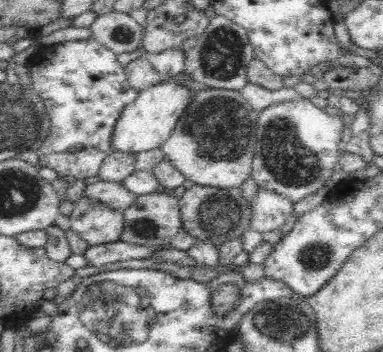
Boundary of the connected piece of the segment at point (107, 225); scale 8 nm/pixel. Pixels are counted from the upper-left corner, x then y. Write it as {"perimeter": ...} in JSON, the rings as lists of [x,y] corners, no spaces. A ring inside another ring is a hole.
{"perimeter":[[[82,197],[69,215],[71,229],[89,246],[116,242],[122,234],[123,211]]]}

